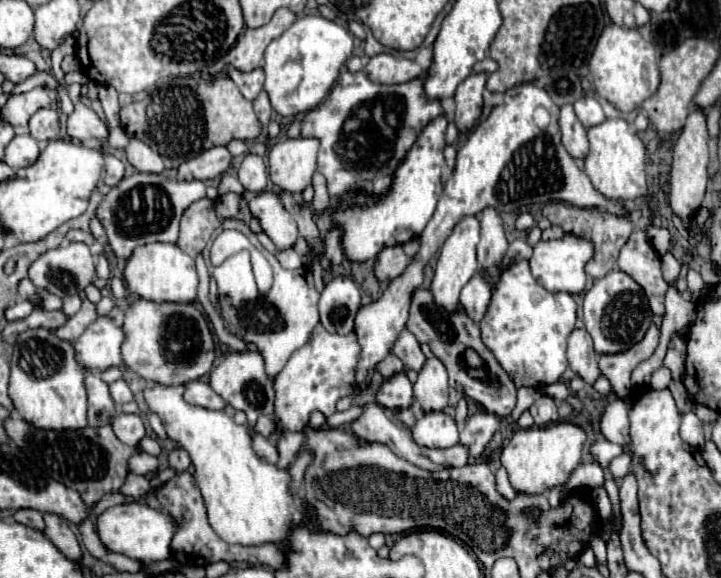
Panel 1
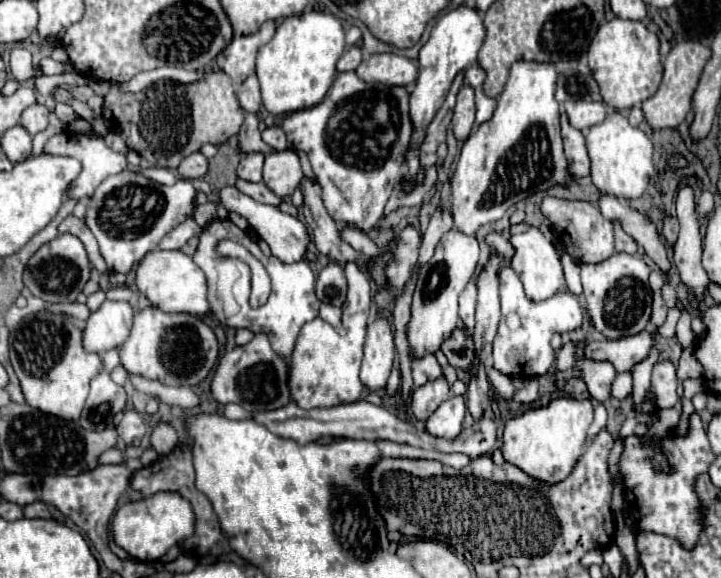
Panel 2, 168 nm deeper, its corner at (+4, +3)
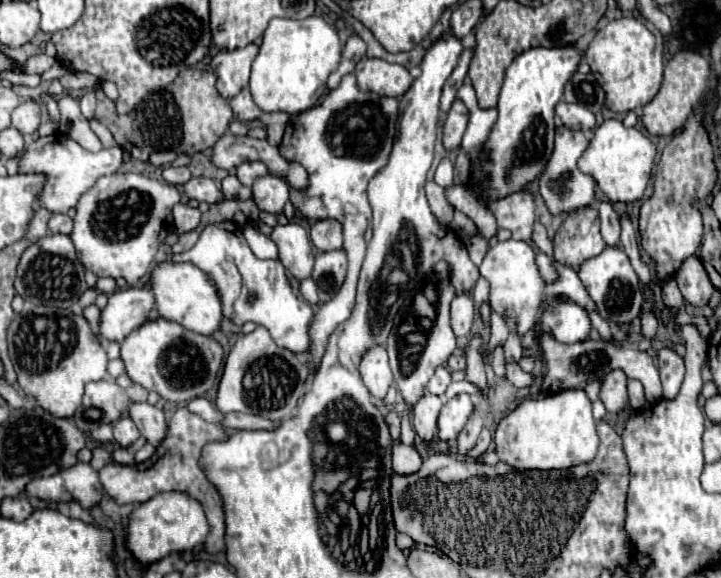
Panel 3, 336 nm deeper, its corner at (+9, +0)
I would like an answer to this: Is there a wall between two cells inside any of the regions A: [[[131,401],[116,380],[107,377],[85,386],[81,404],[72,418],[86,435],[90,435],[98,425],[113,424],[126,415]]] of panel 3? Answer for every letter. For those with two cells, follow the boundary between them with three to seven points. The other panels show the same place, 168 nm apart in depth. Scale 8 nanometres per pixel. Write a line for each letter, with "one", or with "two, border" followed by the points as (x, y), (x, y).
A: one

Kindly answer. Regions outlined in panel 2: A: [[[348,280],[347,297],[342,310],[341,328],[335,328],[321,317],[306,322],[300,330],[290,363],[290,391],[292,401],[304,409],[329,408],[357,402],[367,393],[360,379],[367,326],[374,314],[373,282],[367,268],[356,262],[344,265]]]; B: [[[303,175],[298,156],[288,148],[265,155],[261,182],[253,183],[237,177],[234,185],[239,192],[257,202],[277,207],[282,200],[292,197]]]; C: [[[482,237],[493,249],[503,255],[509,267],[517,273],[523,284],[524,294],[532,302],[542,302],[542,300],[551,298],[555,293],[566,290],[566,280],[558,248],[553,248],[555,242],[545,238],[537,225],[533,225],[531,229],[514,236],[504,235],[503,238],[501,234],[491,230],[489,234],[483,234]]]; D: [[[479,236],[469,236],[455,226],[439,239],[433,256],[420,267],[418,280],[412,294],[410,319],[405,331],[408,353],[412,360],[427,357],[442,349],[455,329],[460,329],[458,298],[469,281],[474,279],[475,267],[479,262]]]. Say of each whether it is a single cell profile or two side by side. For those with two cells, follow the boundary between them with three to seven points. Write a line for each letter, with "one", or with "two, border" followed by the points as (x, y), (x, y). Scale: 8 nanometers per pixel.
A: one
B: two, border (262, 180), (268, 189), (282, 199)
C: two, border (507, 236), (506, 238), (513, 251), (507, 262)
D: one

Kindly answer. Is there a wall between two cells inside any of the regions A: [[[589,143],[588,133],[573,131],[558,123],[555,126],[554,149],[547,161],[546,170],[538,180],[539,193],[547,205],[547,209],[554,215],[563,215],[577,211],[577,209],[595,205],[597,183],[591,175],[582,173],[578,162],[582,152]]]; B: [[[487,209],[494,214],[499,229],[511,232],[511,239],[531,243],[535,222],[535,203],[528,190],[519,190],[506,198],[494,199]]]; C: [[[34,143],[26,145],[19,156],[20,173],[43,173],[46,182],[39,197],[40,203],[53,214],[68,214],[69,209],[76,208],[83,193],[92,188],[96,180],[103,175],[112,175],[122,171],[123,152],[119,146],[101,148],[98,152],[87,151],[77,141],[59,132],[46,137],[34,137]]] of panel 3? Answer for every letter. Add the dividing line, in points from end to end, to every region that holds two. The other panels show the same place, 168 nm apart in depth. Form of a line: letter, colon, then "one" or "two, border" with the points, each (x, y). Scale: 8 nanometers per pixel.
A: one
B: one
C: one

